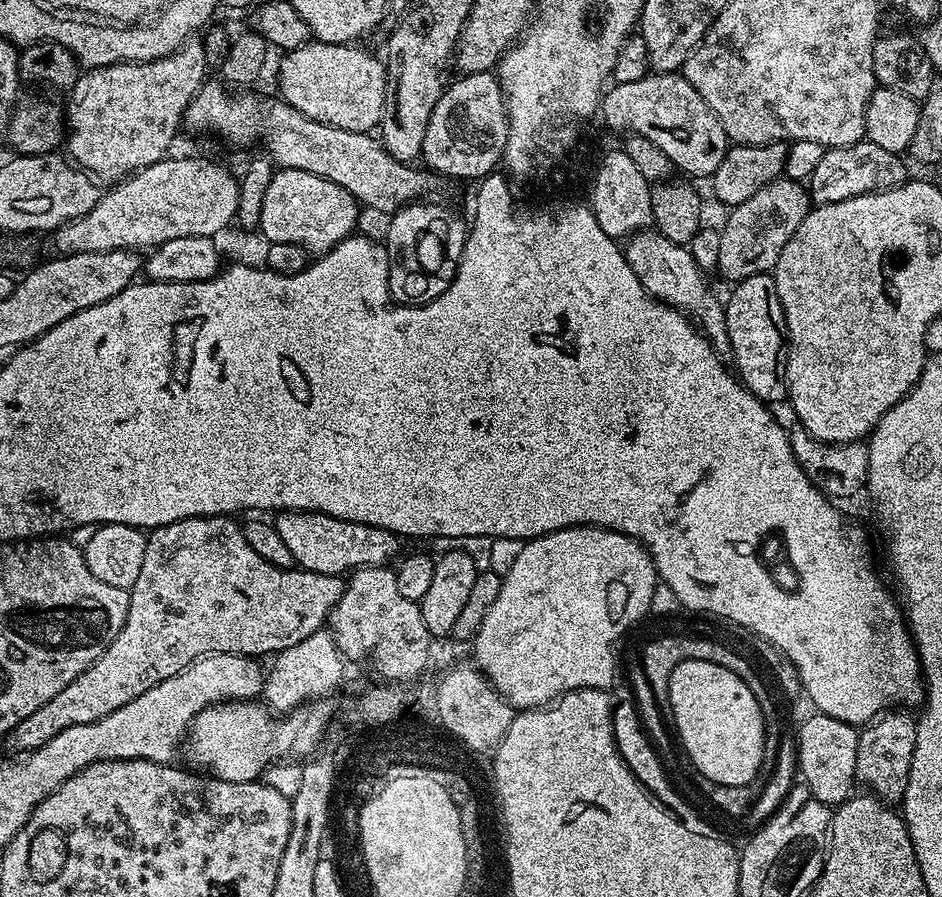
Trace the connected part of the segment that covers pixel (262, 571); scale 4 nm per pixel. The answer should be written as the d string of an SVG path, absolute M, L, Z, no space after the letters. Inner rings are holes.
M195 516L170 522L147 533L146 558L142 558L142 571L138 582L128 592L128 613L122 630L106 646L95 664L62 694L54 694L46 706L38 706L10 733L10 741L16 750L40 748L54 734L70 726L82 726L114 714L126 702L134 702L138 694L146 694L158 682L174 678L194 661L214 652L229 652L239 656L264 658L267 652L277 654L295 646L329 623L336 603L342 598L345 581L340 576L305 572L299 566L280 568L266 558L254 554L250 542L246 542L244 529L235 524L232 516Z

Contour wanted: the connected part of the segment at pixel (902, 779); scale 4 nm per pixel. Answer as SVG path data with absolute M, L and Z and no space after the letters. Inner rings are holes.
M889 710L872 721L857 738L856 779L869 784L871 795L885 802L903 801L910 778L910 762L916 741L916 720L908 710Z

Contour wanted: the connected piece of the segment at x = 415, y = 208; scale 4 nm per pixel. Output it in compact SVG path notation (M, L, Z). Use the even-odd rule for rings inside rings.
M413 202L397 212L391 213L388 224L388 289L392 299L398 304L428 304L434 298L442 295L452 285L452 279L456 276L458 263L457 245L448 244L444 236L463 237L466 232L466 220L463 220L452 208L444 204L424 204L428 202Z

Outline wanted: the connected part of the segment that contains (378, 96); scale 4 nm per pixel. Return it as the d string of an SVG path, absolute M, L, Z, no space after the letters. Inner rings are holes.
M309 42L302 45L300 48L295 48L292 52L284 52L282 58L284 61L280 64L280 92L279 95L290 106L294 106L294 110L298 110L302 114L306 114L306 118L314 118L314 122L322 122L326 126L334 126L336 129L354 130L355 132L368 132L374 129L381 123L386 109L384 104L388 102L388 92L386 96L386 70L385 63L381 62L372 54L356 48L360 46L346 44L322 44L319 42Z

